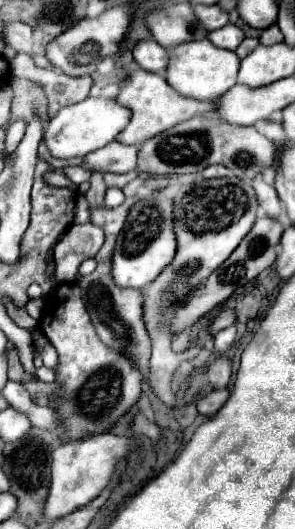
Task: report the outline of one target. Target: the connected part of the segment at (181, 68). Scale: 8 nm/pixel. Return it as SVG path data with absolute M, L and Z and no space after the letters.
M206 38L204 40L192 40L192 42L182 42L180 46L168 48L168 68L164 70L166 82L178 92L184 94L186 98L196 98L196 100L216 100L222 96L226 90L230 90L236 84L236 54L230 50L222 50L212 46Z

